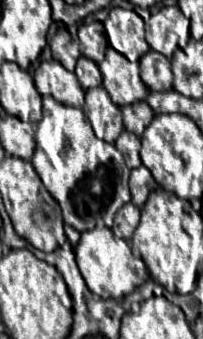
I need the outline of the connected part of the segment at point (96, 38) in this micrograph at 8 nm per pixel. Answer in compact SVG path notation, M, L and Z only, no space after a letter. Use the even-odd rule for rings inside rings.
M97 20L83 24L79 28L79 46L81 46L83 56L91 58L93 62L101 62L107 50L107 38L105 38L103 24Z

